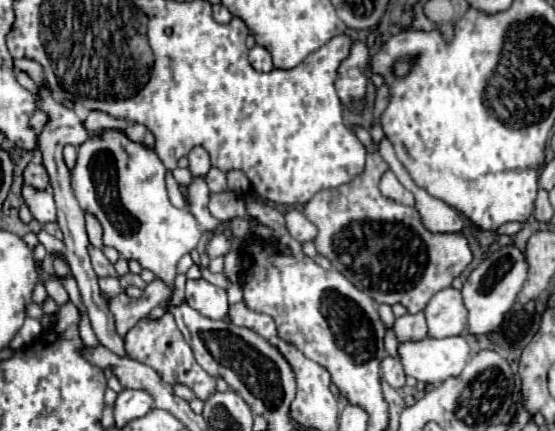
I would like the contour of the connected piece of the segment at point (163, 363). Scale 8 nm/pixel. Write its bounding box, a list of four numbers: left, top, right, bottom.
[126,313,216,401]

